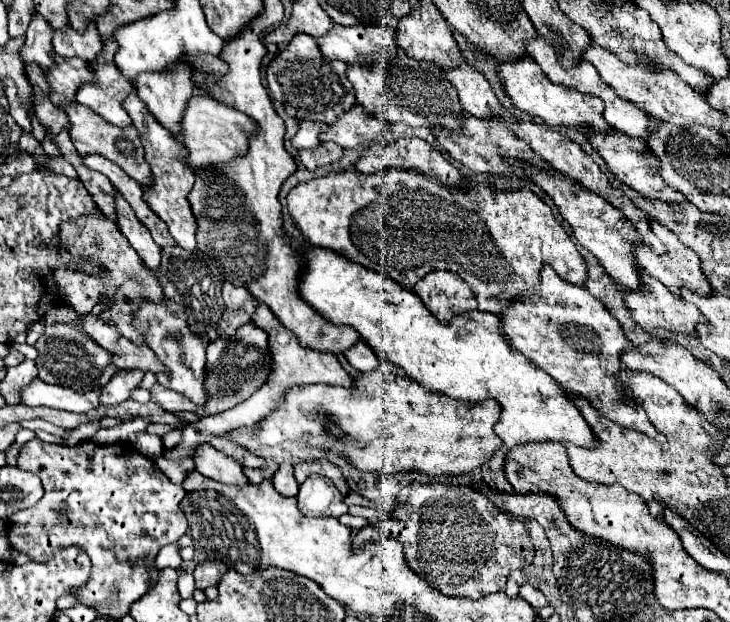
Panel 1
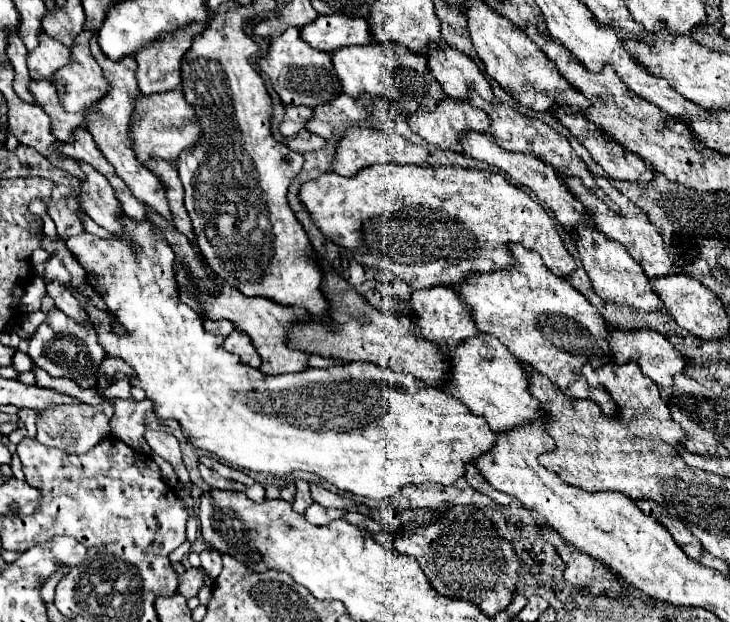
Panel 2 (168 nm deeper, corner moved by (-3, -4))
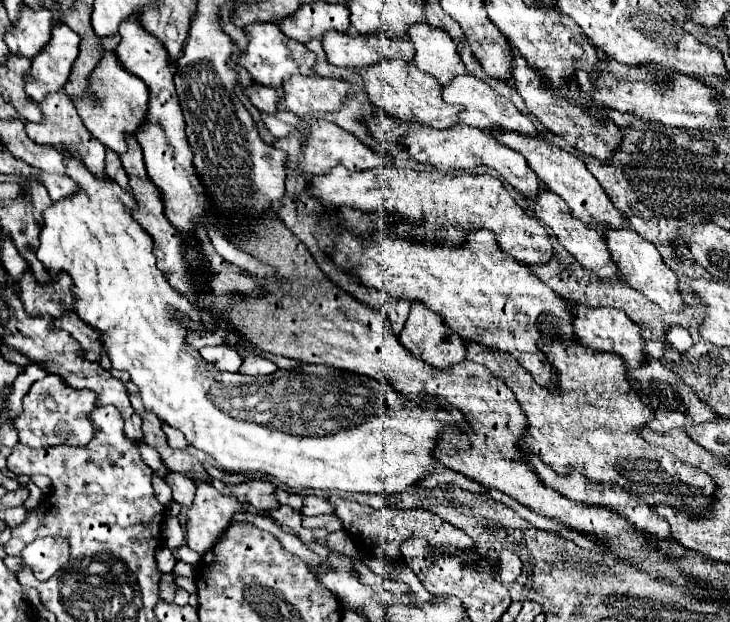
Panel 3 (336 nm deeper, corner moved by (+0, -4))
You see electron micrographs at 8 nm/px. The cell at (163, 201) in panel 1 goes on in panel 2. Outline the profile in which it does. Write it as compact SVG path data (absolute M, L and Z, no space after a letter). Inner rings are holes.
M95 36L91 38L91 52L93 52L95 60L99 62L99 66L103 68L103 74L105 74L105 78L111 84L111 92L99 102L95 114L87 114L87 130L95 138L95 144L105 154L105 158L115 166L119 178L129 186L129 190L133 192L133 196L137 200L141 200L143 204L151 206L169 224L173 224L171 222L171 212L169 212L169 202L167 202L167 196L165 196L163 182L135 158L135 150L133 150L133 138L131 138L129 128L131 128L133 114L135 114L135 100L141 98L141 92L139 92L139 86L137 86L137 78L135 78L137 62L135 62L135 58L125 58L123 62L111 62L101 52Z

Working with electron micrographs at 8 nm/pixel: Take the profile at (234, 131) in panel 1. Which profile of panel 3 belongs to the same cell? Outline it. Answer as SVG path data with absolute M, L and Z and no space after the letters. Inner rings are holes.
M112 52L104 54L104 58L100 58L100 66L92 70L92 78L88 78L88 90L92 90L92 98L72 98L72 104L76 104L76 112L80 114L84 126L94 138L98 138L104 146L112 148L114 152L124 154L128 148L124 134L134 134L136 128L146 118L148 108L146 84L136 76L128 74Z

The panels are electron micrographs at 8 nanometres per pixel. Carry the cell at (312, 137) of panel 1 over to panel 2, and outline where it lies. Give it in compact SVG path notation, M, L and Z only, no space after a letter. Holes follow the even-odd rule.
M285 106L285 120L281 124L283 138L295 138L295 134L299 134L299 130L305 128L309 118L313 118L311 108L303 108L303 106L289 108L289 106Z

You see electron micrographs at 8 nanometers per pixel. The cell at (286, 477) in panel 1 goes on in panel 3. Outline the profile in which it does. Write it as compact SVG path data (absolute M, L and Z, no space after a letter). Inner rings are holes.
M308 496L304 498L304 508L300 510L302 516L316 516L316 514L334 514L336 508L326 500L318 496Z

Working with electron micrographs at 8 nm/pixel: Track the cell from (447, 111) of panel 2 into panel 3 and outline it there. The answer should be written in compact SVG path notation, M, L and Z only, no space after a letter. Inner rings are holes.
M380 60L374 66L368 68L358 68L356 70L362 78L364 84L364 92L368 94L368 98L382 108L384 112L388 112L394 118L406 120L408 114L412 114L412 120L425 123L436 129L445 129L455 126L458 123L458 106L450 106L442 100L440 96L440 84L436 82L436 78L432 78L430 74L424 74L422 70L418 70L412 62L404 62L404 60Z

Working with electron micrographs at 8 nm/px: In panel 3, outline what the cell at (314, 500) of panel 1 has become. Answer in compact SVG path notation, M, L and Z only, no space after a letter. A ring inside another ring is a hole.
M304 516L302 518L302 524L306 528L324 528L328 532L336 532L342 528L342 522L338 516Z

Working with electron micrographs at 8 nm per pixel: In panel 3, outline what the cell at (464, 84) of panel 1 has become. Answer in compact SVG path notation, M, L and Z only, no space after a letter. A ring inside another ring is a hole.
M416 22L416 26L408 30L408 36L416 50L414 64L420 70L432 74L442 86L448 84L454 76L466 74L460 54L456 52L456 44L442 28Z

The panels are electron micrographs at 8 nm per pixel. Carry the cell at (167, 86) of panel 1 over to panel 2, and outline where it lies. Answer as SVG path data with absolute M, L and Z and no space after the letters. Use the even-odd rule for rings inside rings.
M191 24L183 30L177 30L175 34L167 34L167 38L153 42L151 46L145 46L143 50L139 50L135 54L137 60L137 82L139 82L139 90L147 96L147 94L159 94L159 92L169 92L169 90L177 90L181 86L181 60L183 54L191 48L193 38L205 30L205 26L201 24Z

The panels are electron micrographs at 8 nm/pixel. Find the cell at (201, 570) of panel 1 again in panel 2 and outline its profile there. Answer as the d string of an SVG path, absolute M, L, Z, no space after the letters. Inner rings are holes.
M191 568L179 576L179 592L185 598L197 596L197 592L203 584L205 584L205 570L201 570L201 568Z

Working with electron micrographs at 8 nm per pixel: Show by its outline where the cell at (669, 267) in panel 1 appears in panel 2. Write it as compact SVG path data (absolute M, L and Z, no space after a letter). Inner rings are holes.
M563 176L563 180L567 182L569 190L571 190L571 192L587 206L587 210L593 214L593 218L595 218L595 228L597 228L599 232L603 232L607 238L621 242L621 244L627 248L627 252L633 256L633 260L641 264L641 268L645 270L647 276L653 278L653 276L667 276L667 274L675 274L675 272L677 272L677 266L673 264L673 260L671 260L671 258L667 256L667 252L665 252L663 236L655 230L655 224L653 224L651 220L647 220L647 216L643 214L643 210L641 210L639 206L635 206L625 194L619 194L619 190L615 190L605 178L595 176L597 186L599 186L599 188L609 196L609 200L617 206L617 210L613 210L613 208L609 208L603 200L599 200L591 190L587 190L577 178L567 178L567 176Z

